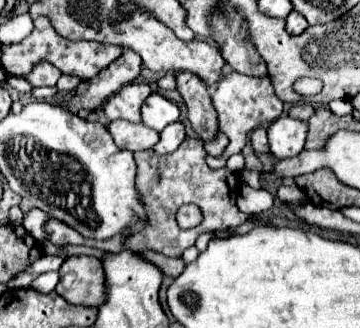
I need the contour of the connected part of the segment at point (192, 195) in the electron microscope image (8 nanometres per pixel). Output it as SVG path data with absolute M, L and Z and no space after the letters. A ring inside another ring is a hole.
M186 137L182 145L168 155L156 155L152 149L146 151L136 151L134 153L138 171L136 171L136 189L140 193L140 199L146 207L146 225L134 233L134 235L118 235L110 237L106 241L96 241L96 239L86 239L66 223L58 219L50 219L46 225L46 231L50 235L52 243L66 245L66 243L78 243L78 245L90 245L98 247L102 251L124 251L130 249L134 253L142 251L158 251L168 257L180 257L184 249L192 247L196 237L204 231L218 231L218 229L228 229L228 227L238 227L246 221L246 215L236 207L236 193L238 185L230 183L232 173L224 169L210 169L206 165L206 151L200 139ZM194 203L202 211L202 223L192 227L192 229L180 229L176 223L176 211L180 205Z

